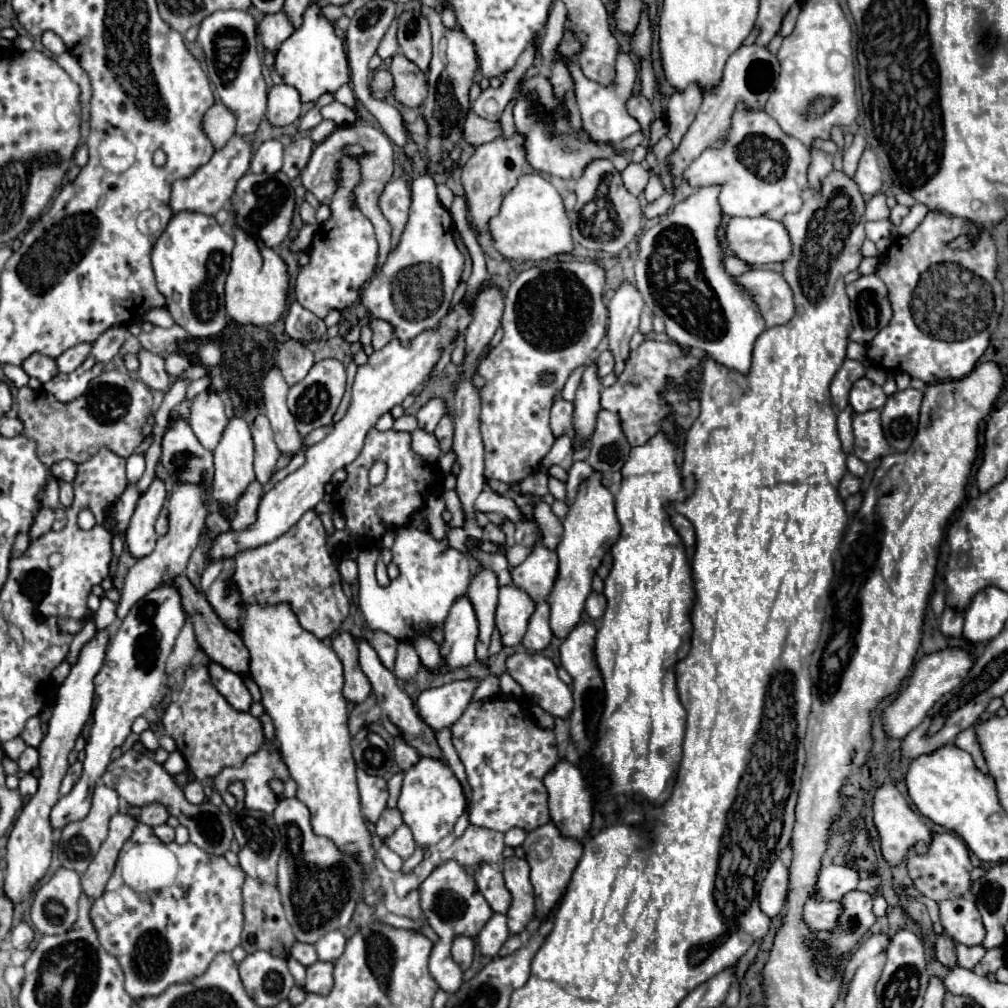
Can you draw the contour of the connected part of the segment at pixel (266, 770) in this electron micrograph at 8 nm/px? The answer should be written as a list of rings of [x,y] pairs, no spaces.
[[[264,713],[264,715],[260,715],[258,719],[260,719],[262,729],[264,729],[264,743],[262,743],[262,747],[260,747],[256,753],[248,755],[248,759],[244,761],[242,767],[226,767],[224,771],[220,771],[220,775],[218,775],[216,781],[214,781],[214,789],[222,795],[224,803],[232,809],[232,807],[236,805],[236,799],[226,791],[226,787],[228,787],[228,783],[230,783],[232,779],[240,779],[240,781],[244,783],[244,787],[246,787],[246,801],[244,801],[244,805],[246,805],[248,809],[264,811],[264,813],[270,815],[270,813],[274,813],[274,809],[276,809],[276,805],[278,805],[278,797],[274,795],[274,791],[272,791],[272,787],[270,787],[270,781],[280,779],[280,781],[284,783],[286,779],[290,779],[290,773],[288,773],[288,767],[286,767],[286,763],[284,763],[284,759],[282,759],[280,749],[270,751],[270,743],[272,743],[272,739],[274,739],[274,725],[272,725],[270,715]]]

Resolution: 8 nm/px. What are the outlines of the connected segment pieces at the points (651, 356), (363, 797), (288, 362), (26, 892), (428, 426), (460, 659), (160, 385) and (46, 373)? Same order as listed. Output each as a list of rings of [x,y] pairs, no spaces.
[[[644,341],[640,343],[638,349],[634,349],[630,353],[630,359],[624,367],[624,371],[620,373],[618,381],[602,391],[602,409],[612,411],[620,417],[620,425],[622,431],[628,439],[630,445],[640,445],[646,443],[658,429],[660,429],[660,421],[662,417],[672,409],[676,413],[676,421],[682,427],[682,431],[686,431],[690,427],[690,423],[698,417],[698,399],[688,399],[682,393],[668,393],[666,395],[666,403],[660,401],[658,393],[664,387],[666,379],[676,379],[676,381],[684,381],[684,375],[688,369],[692,369],[698,363],[696,357],[686,357],[684,349],[676,343],[660,343],[660,341]]]
[[[356,771],[358,775],[358,789],[360,789],[360,809],[366,821],[376,823],[382,811],[386,809],[388,789],[382,777],[370,777],[364,771]]]
[[[288,339],[288,341],[284,341],[280,345],[280,349],[276,353],[276,365],[280,367],[286,383],[288,385],[296,385],[312,369],[314,355],[304,343]]]
[[[108,629],[96,631],[96,635],[82,645],[78,653],[78,661],[70,667],[68,677],[62,681],[54,705],[52,719],[48,723],[48,733],[40,743],[40,785],[36,795],[24,805],[10,837],[8,837],[8,851],[6,851],[6,875],[4,875],[4,895],[14,903],[22,903],[32,895],[32,889],[40,883],[46,875],[52,859],[52,827],[50,827],[50,811],[60,799],[60,783],[68,769],[68,753],[74,749],[74,741],[78,739],[84,723],[90,719],[92,713],[92,697],[94,697],[94,675],[104,663],[106,645],[108,645]]]
[[[432,397],[420,411],[418,411],[418,423],[422,429],[432,433],[436,429],[436,423],[446,415],[446,403],[440,397]]]
[[[466,595],[458,597],[450,609],[444,623],[444,643],[440,653],[448,669],[466,667],[476,661],[476,641],[478,641],[478,619],[474,607]]]
[[[140,351],[140,369],[138,377],[150,387],[166,393],[172,387],[172,377],[164,369],[164,359],[158,355],[152,355],[150,351]]]
[[[30,355],[28,359],[24,359],[22,369],[24,369],[30,377],[36,377],[36,379],[42,381],[42,383],[50,381],[50,379],[58,373],[54,359],[46,357],[46,355]]]

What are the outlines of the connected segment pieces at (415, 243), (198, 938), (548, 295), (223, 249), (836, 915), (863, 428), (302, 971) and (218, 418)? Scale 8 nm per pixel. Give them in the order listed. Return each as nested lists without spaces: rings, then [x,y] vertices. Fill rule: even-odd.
[[[430,175],[412,181],[410,219],[400,243],[390,251],[382,271],[372,279],[362,295],[362,303],[376,319],[384,319],[396,327],[396,337],[408,345],[412,337],[426,329],[434,329],[448,313],[452,295],[464,271],[464,255],[454,241],[454,221],[436,195],[436,183]]]
[[[126,805],[126,813],[132,815],[132,817],[138,821],[138,823],[136,823],[136,829],[134,829],[132,837],[124,843],[124,847],[122,847],[122,851],[120,851],[120,857],[118,857],[118,861],[116,861],[116,869],[114,869],[114,873],[112,873],[108,885],[106,885],[104,895],[98,897],[98,899],[94,901],[94,905],[92,905],[92,909],[90,909],[90,917],[92,917],[92,923],[94,923],[94,927],[96,927],[98,939],[100,939],[102,947],[118,959],[118,963],[120,963],[120,967],[122,967],[122,971],[124,971],[124,977],[126,977],[126,991],[128,991],[128,995],[132,995],[134,999],[148,997],[148,995],[160,995],[160,993],[162,993],[168,985],[172,985],[172,983],[188,983],[188,981],[192,981],[194,977],[202,975],[202,973],[208,969],[210,961],[212,961],[218,953],[228,953],[228,951],[232,951],[236,945],[240,945],[240,933],[242,933],[242,883],[244,883],[244,877],[246,877],[240,867],[228,865],[228,861],[226,861],[224,857],[212,857],[212,855],[204,853],[204,851],[202,851],[200,847],[196,847],[194,843],[186,843],[186,845],[162,843],[162,841],[154,835],[152,827],[140,823],[140,811],[142,811],[142,809],[136,807],[136,805]]]
[[[548,259],[542,263],[536,263],[534,267],[522,271],[506,289],[504,293],[504,313],[502,313],[502,329],[504,329],[504,337],[502,341],[490,351],[488,357],[484,357],[480,361],[478,367],[478,375],[482,375],[486,379],[486,385],[480,389],[480,399],[482,399],[482,413],[480,413],[480,431],[482,431],[482,441],[486,447],[486,455],[484,455],[484,477],[486,479],[498,479],[504,483],[512,483],[512,481],[520,481],[528,475],[532,475],[542,457],[552,449],[554,445],[554,435],[550,431],[550,409],[552,409],[552,399],[556,395],[556,391],[562,391],[564,383],[568,381],[568,377],[572,375],[574,369],[578,369],[580,365],[586,365],[594,353],[594,349],[598,347],[598,343],[602,341],[602,337],[606,335],[606,327],[608,327],[608,309],[604,305],[604,283],[606,283],[606,269],[602,265],[598,265],[596,261],[558,261],[558,259]]]
[[[180,211],[172,217],[152,249],[152,265],[158,289],[166,295],[166,309],[192,337],[218,335],[226,325],[224,283],[232,263],[234,237],[210,215]]]
[[[810,899],[804,905],[804,921],[814,929],[814,931],[832,931],[840,919],[842,903],[816,903]]]
[[[880,409],[856,413],[852,427],[854,427],[854,455],[860,461],[870,463],[886,453],[888,443],[884,439],[880,425]]]
[[[288,957],[288,967],[290,967],[290,973],[296,979],[296,985],[302,987],[304,985],[304,979],[306,979],[306,967],[302,963],[298,963],[296,959],[292,959],[292,957]]]
[[[202,391],[190,405],[190,427],[206,449],[214,449],[228,423],[224,403],[214,391]]]

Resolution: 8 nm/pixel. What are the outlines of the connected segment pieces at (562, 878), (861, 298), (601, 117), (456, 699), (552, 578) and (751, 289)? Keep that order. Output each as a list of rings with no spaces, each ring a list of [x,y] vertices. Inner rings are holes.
[[[550,821],[544,827],[538,827],[536,831],[530,831],[526,835],[526,841],[522,843],[522,849],[526,853],[526,861],[530,863],[530,879],[536,893],[536,913],[546,917],[548,911],[556,905],[556,901],[562,899],[566,885],[580,861],[582,855],[582,843],[578,839],[566,837],[558,831],[558,827]]]
[[[872,273],[862,275],[846,287],[852,309],[852,331],[850,339],[868,345],[874,335],[884,329],[892,317],[890,303],[886,301],[884,283]]]
[[[622,49],[618,51],[616,57],[616,83],[612,87],[602,87],[590,79],[584,77],[580,67],[570,65],[570,73],[576,85],[576,103],[582,113],[582,123],[584,131],[594,143],[608,143],[608,145],[618,145],[624,137],[640,131],[640,123],[628,115],[626,111],[626,99],[632,95],[634,83],[636,83],[636,65],[632,63],[630,55],[624,53]]]
[[[466,679],[422,691],[416,701],[416,711],[422,717],[422,721],[438,733],[440,729],[450,727],[452,723],[456,723],[456,719],[460,719],[476,687],[478,681]]]
[[[542,539],[536,541],[534,551],[512,573],[514,587],[528,593],[536,603],[546,603],[550,599],[556,579],[558,579],[558,555],[546,549],[542,545]]]
[[[752,269],[736,279],[754,297],[768,327],[784,325],[792,319],[794,315],[792,289],[788,287],[788,283],[784,283],[784,277],[780,273]]]

